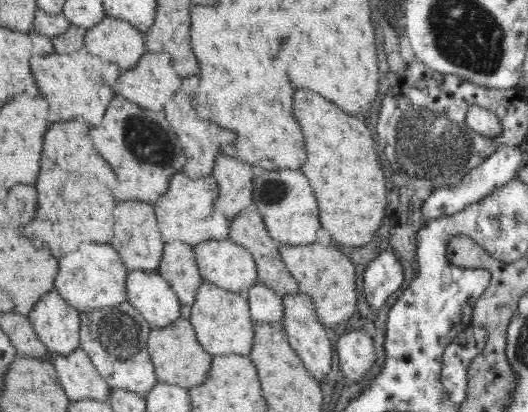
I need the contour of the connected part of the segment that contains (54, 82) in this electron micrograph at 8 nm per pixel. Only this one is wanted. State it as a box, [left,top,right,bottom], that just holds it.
[30,50,114,125]

